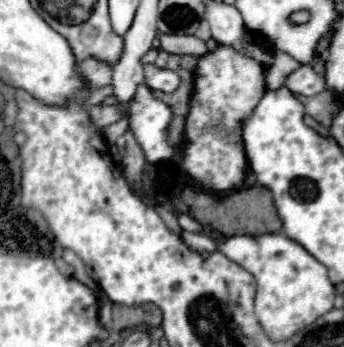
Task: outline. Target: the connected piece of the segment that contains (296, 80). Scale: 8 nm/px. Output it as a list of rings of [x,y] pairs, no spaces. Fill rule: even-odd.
[[[302,64],[298,70],[294,70],[294,72],[288,76],[286,86],[288,86],[294,94],[314,96],[314,94],[326,90],[326,78],[320,76],[320,74],[316,74],[310,64]]]

